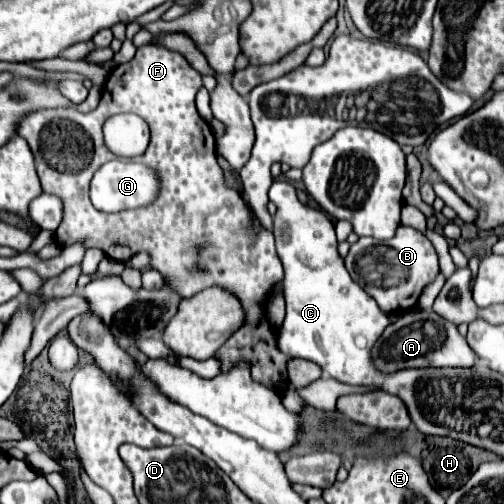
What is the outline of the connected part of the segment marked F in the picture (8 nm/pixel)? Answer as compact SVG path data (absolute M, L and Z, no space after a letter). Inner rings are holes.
M146 44L138 48L136 56L130 62L112 68L104 84L104 96L96 110L86 114L78 112L76 108L34 110L20 118L16 132L28 142L34 154L42 190L60 196L66 204L64 220L56 230L56 242L60 242L60 246L70 246L78 242L86 250L98 248L114 260L128 260L134 254L146 252L150 256L148 268L158 270L180 298L192 298L210 286L220 286L228 290L240 300L246 318L238 332L228 338L224 348L218 348L214 358L220 362L224 374L244 362L248 364L250 374L256 382L264 384L270 390L280 390L288 382L288 362L292 358L278 348L278 334L266 320L266 298L272 294L272 288L284 280L282 262L274 250L274 234L260 224L258 216L236 190L224 186L222 168L216 162L214 134L208 122L200 118L194 104L196 92L200 88L202 76L190 64L186 64L184 56L180 56L178 52L168 52L158 44ZM106 112L108 118L118 112L134 112L144 118L152 130L152 140L146 152L142 156L132 158L134 162L144 162L156 168L164 176L164 196L160 196L160 200L156 200L156 204L150 204L148 208L136 208L118 214L104 214L92 208L92 202L88 198L88 180L106 160L114 160L102 136L102 122L106 122Z

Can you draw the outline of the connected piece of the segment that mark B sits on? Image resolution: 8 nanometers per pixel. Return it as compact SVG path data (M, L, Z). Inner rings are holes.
M400 226L392 240L376 240L370 236L358 238L344 258L346 270L384 312L406 312L416 306L418 296L426 284L438 274L438 256L432 242L414 228Z

